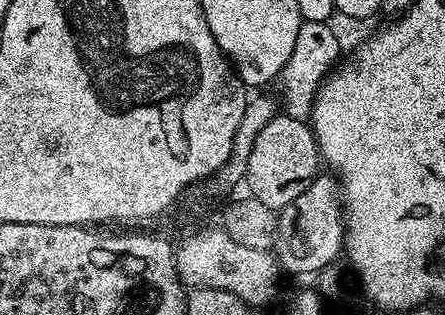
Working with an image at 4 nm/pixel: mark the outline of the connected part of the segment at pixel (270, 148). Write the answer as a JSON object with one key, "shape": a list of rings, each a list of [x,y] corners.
{"shape":[[[278,113],[255,137],[255,145],[251,145],[251,157],[247,157],[247,173],[245,174],[244,186],[249,187],[248,194],[252,198],[263,201],[271,210],[279,212],[282,207],[291,205],[303,189],[313,182],[319,174],[319,152],[317,150],[317,139],[313,136],[313,128],[306,120],[296,119],[284,113]]]}

